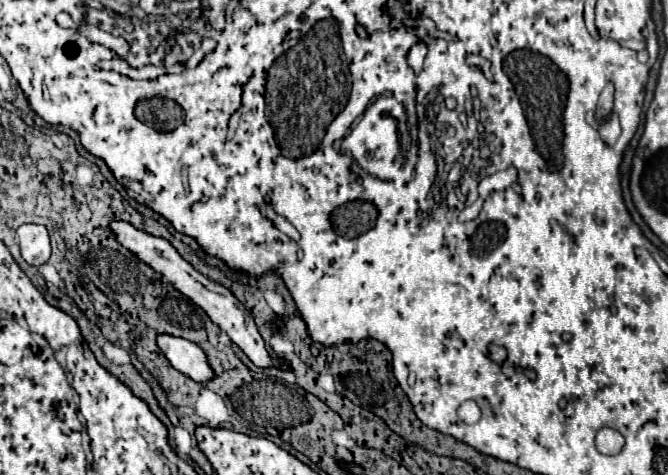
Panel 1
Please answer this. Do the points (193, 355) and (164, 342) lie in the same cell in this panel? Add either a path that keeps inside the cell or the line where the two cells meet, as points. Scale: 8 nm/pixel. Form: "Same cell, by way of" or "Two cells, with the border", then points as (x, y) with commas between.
Same cell, by way of (178, 349)

